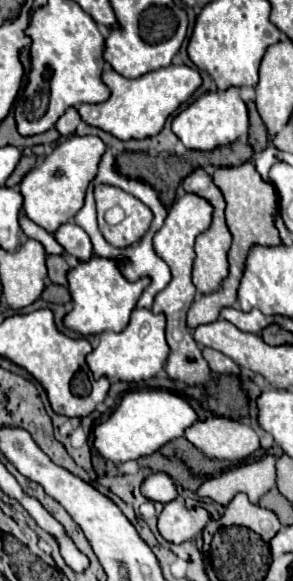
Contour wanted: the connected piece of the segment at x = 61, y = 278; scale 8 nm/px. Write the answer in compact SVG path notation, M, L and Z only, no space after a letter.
M48 256L46 260L48 264L48 278L54 282L54 284L60 284L60 286L66 286L68 280L66 280L66 274L70 272L66 260L62 256Z

